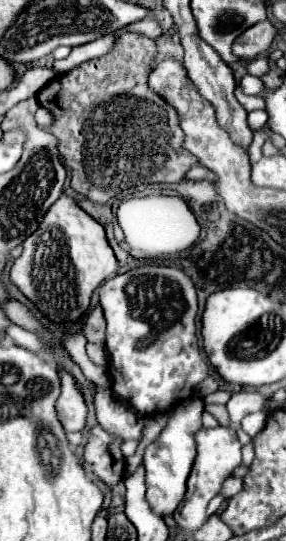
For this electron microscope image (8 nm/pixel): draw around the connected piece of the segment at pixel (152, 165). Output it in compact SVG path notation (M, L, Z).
M125 31L117 37L117 43L119 45L115 45L105 57L81 63L73 71L59 75L43 89L53 91L53 97L43 97L43 105L53 113L55 123L49 131L57 135L61 157L73 171L71 187L93 203L107 203L117 193L141 183L179 183L197 163L197 157L189 151L183 155L185 135L175 107L147 87L147 75L157 55L155 41L145 35Z

